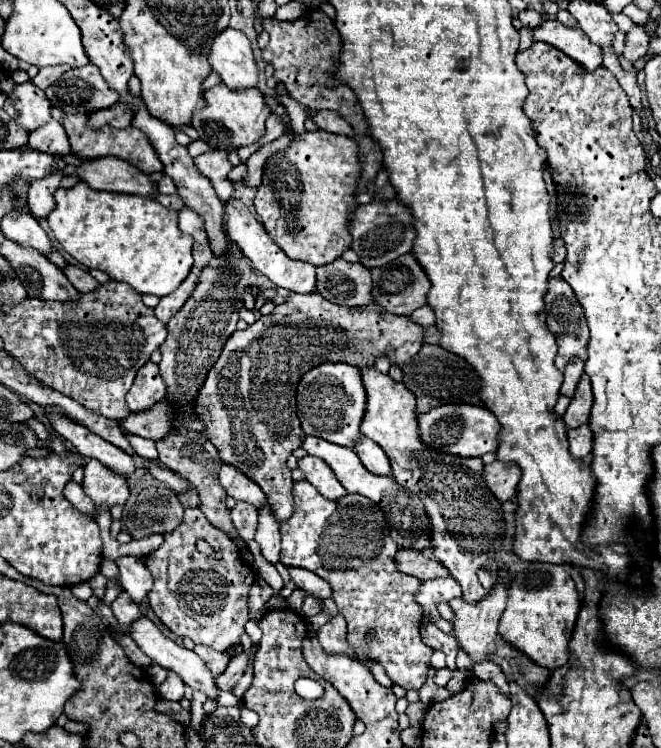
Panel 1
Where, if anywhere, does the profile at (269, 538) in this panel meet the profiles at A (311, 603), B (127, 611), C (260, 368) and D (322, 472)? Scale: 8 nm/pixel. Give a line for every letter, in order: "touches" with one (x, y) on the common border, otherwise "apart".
A: apart
B: apart
C: touches (272, 510)
D: apart

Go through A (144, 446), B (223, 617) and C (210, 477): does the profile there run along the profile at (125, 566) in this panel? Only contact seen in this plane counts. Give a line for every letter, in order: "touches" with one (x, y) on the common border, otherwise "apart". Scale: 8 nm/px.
A: apart
B: touches (151, 575)
C: apart

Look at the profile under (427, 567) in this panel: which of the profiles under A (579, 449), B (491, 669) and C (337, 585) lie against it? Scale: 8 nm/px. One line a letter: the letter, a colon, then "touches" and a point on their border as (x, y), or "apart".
A: apart
B: apart
C: touches (403, 572)

